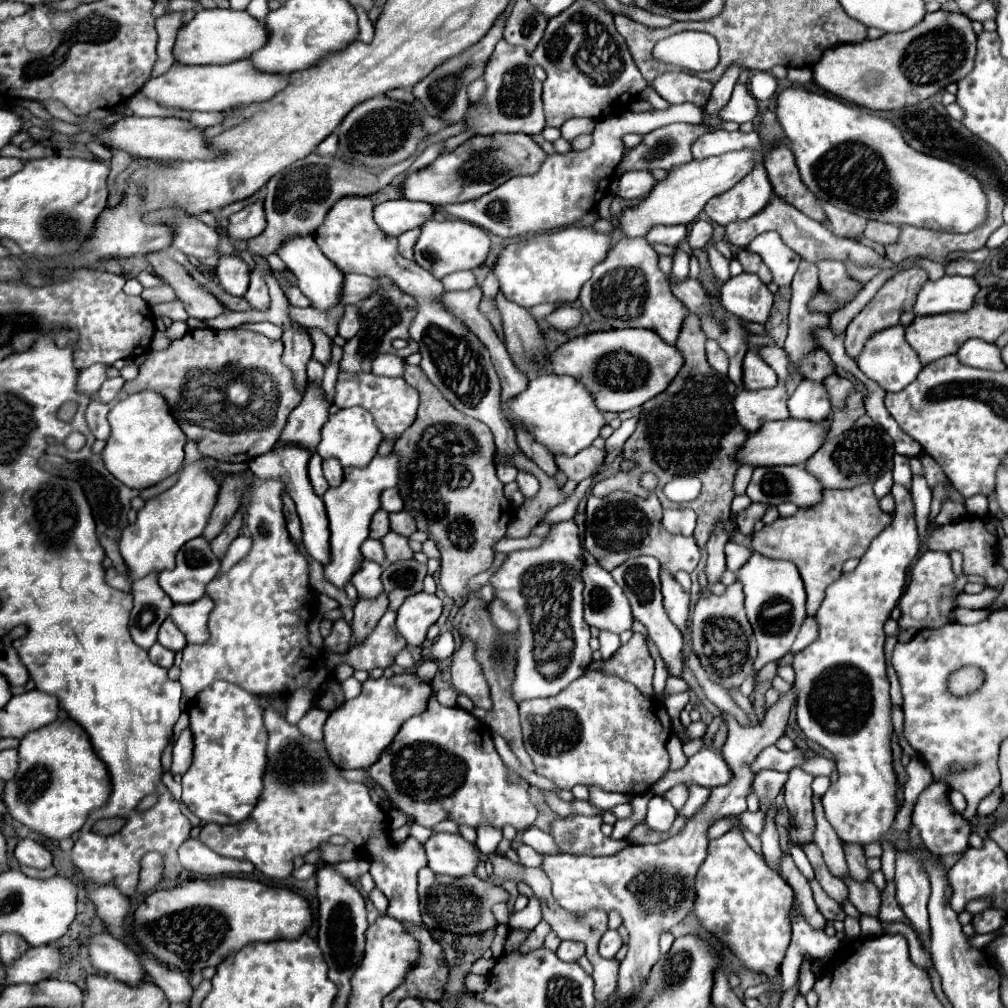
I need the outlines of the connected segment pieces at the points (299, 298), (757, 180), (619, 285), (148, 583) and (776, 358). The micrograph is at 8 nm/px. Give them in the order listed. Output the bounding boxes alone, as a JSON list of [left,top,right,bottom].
[[280,274,310,308],[704,164,774,226],[578,238,688,344],[130,574,172,648],[758,344,790,382]]

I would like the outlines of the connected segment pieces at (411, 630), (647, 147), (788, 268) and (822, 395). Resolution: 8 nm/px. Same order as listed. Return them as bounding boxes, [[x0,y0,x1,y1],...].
[[396,592,442,646],[622,124,708,170],[748,232,802,286],[788,378,832,422]]

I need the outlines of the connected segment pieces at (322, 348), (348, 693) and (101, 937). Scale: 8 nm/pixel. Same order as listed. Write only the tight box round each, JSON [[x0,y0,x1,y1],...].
[[310,328,332,364],[342,676,362,700],[88,932,144,984]]

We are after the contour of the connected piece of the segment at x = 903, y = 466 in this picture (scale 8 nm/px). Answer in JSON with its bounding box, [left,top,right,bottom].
[894,456,912,486]

